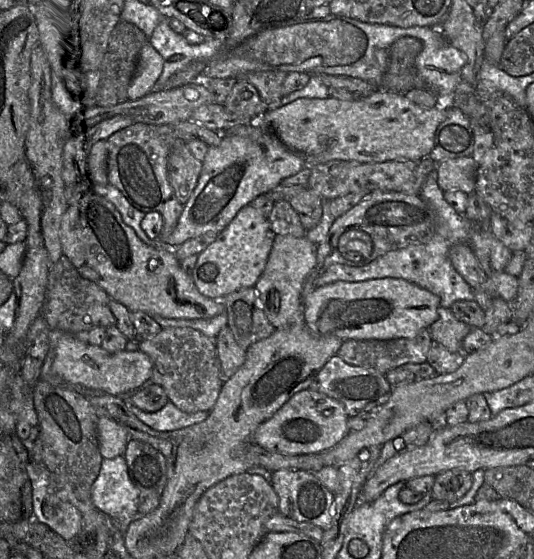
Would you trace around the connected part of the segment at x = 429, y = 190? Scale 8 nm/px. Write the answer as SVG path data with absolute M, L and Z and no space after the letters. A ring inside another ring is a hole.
M437 168L425 180L420 196L425 200L435 216L435 230L429 240L390 251L363 266L346 264L330 265L315 281L315 287L336 281L359 282L380 278L401 278L418 285L440 298L440 307L450 308L456 301L475 300L474 291L455 270L449 257L449 250L459 243L467 243L472 233L472 222L464 214L457 213L444 199L444 191L437 182Z

